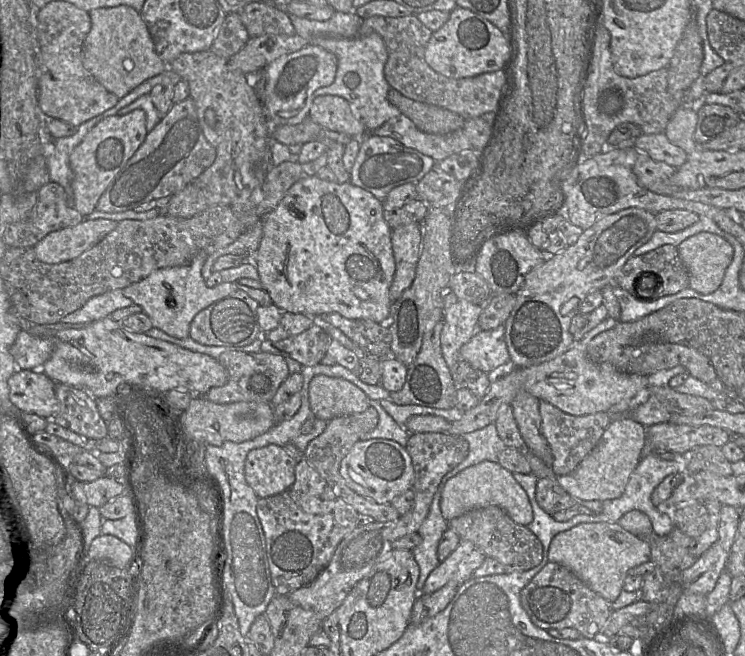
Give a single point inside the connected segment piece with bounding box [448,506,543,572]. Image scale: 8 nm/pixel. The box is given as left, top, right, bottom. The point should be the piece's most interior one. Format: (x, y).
(490, 529)

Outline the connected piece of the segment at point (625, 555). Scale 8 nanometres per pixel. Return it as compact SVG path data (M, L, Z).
M618 522L581 523L558 533L551 541L548 559L573 572L591 590L613 603L623 589L628 571L651 559L646 539L626 531Z

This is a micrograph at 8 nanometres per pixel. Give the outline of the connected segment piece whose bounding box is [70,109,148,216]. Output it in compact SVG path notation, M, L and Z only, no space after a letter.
M142 109L109 116L88 132L70 155L71 189L74 208L78 212L87 216L96 210L101 195L139 149L147 134L147 115Z

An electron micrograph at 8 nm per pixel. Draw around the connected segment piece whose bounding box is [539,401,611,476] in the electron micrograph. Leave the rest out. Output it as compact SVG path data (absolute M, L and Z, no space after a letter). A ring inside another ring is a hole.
M546 401L539 402L542 434L547 440L553 455L551 469L555 476L573 472L598 444L604 431L611 422L607 412L574 416L567 414Z

